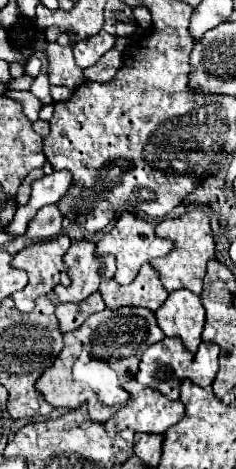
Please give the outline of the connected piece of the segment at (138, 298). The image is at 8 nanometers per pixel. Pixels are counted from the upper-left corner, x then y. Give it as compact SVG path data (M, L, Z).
M145 263L137 273L137 277L133 279L133 283L125 287L113 279L103 279L99 293L109 309L145 307L145 309L157 311L167 299L167 293L161 287L161 281L157 279L157 273L149 263Z

